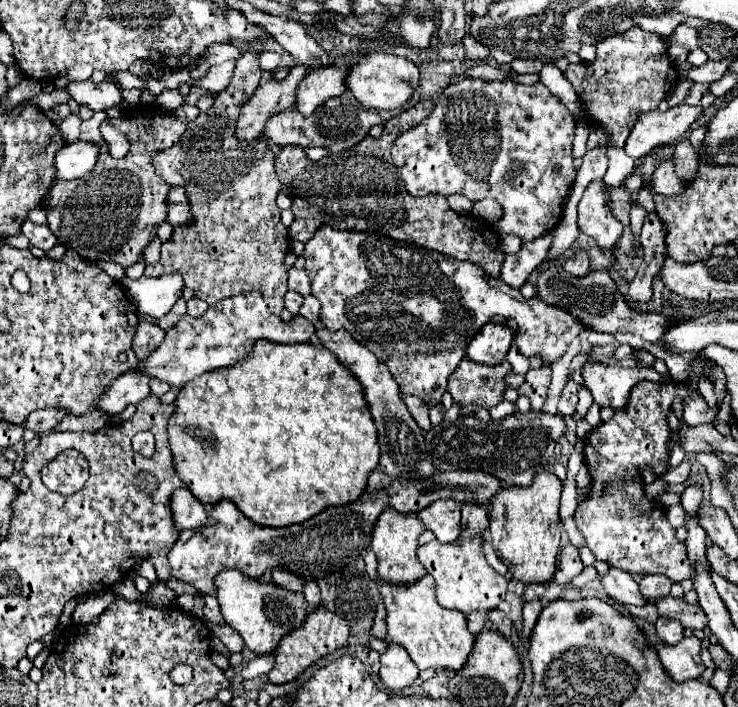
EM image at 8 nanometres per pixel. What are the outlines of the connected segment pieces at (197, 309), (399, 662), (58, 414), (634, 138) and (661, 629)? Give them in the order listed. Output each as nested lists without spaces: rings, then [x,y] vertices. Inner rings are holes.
[[[198,296],[188,300],[188,314],[190,316],[202,316],[206,310],[208,310],[208,304],[204,304],[204,300],[200,300]]]
[[[388,644],[380,656],[380,678],[390,690],[400,690],[410,686],[418,678],[418,668],[412,664],[412,658],[398,644]]]
[[[44,408],[44,410],[36,410],[28,416],[24,428],[30,428],[34,432],[46,432],[50,428],[54,428],[68,412],[64,408]]]
[[[680,104],[666,112],[652,110],[640,116],[640,120],[634,124],[628,140],[626,140],[626,154],[632,158],[642,158],[652,148],[662,144],[674,144],[678,142],[686,130],[698,120],[702,112],[702,106],[690,106]]]
[[[662,616],[662,618],[658,618],[658,622],[654,626],[656,626],[660,640],[666,644],[678,644],[684,638],[684,626],[678,620],[668,620]]]

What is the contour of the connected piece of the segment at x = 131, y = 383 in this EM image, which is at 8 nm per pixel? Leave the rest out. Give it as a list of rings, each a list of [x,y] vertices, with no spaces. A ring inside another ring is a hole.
[[[128,370],[98,398],[98,410],[118,416],[128,404],[138,404],[150,396],[150,378],[152,376],[144,376],[144,372]]]

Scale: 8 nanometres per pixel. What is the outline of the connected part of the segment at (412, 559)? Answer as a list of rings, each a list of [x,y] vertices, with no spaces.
[[[386,508],[372,530],[372,550],[378,558],[378,574],[384,582],[392,584],[412,584],[418,578],[426,574],[424,566],[416,558],[416,548],[418,548],[418,536],[422,534],[424,524],[418,520],[416,514],[402,514],[394,512],[394,508]]]

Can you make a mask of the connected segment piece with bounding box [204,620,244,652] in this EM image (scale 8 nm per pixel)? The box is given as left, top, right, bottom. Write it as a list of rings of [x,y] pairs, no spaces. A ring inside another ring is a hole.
[[[204,620],[204,624],[208,624],[208,630],[210,630],[214,636],[218,636],[218,638],[222,640],[222,644],[224,644],[230,652],[242,652],[244,640],[240,638],[240,634],[238,634],[234,628],[230,628],[228,624],[216,626],[216,624],[210,624],[210,622],[206,622],[206,620]]]

